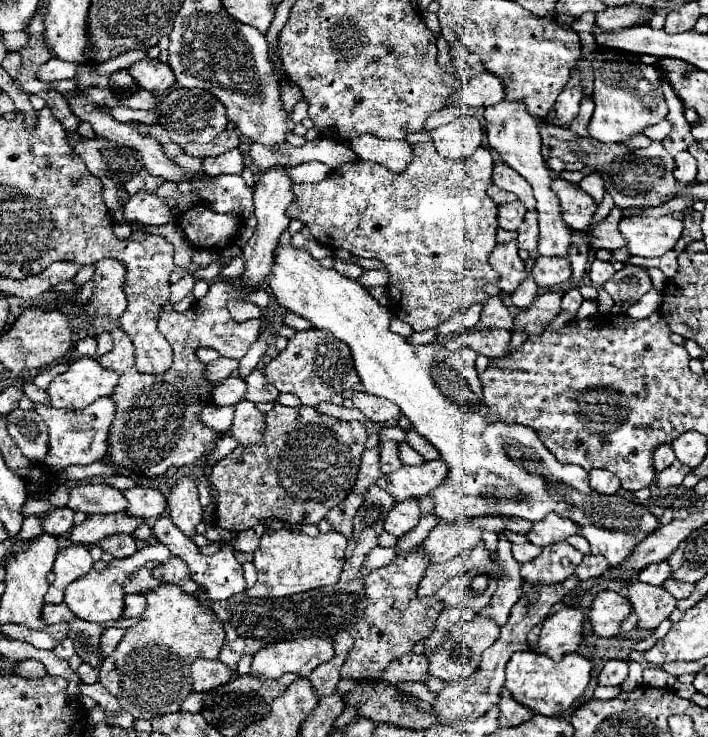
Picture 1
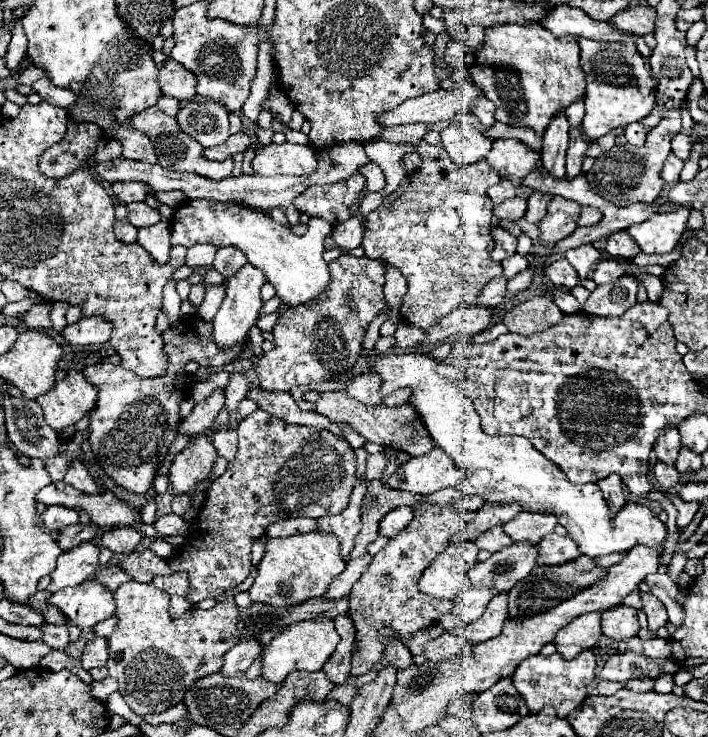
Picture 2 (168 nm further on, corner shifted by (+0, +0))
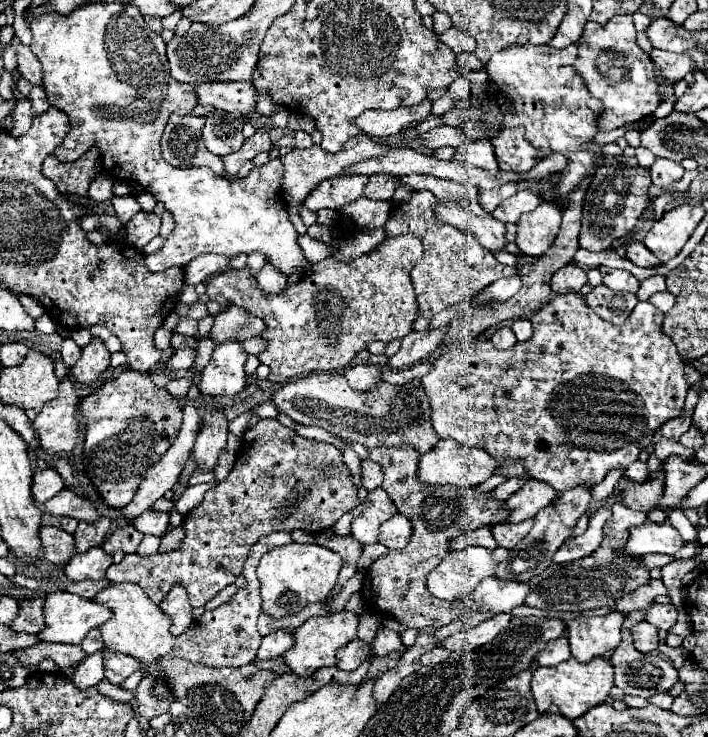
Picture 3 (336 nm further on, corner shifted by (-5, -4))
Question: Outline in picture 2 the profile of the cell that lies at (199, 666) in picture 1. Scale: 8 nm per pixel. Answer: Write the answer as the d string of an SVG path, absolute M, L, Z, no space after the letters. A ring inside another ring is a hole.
M244 641L234 645L226 655L224 655L224 665L220 669L222 675L226 677L234 677L240 671L246 671L250 667L250 663L260 655L262 645L258 641Z

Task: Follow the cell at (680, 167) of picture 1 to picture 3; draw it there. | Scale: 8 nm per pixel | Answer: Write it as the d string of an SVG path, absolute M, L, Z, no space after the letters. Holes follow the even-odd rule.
M655 159L653 167L649 171L649 177L655 185L665 187L665 185L679 181L683 177L683 173L685 173L685 169L679 163L675 163L671 159Z

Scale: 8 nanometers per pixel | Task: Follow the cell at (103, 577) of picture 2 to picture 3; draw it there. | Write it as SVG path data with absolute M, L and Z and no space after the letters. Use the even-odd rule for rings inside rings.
M101 579L101 581L83 581L83 583L69 583L65 589L75 593L75 595L81 595L85 599L93 599L95 593L99 593L103 587L107 587L109 581L107 579Z

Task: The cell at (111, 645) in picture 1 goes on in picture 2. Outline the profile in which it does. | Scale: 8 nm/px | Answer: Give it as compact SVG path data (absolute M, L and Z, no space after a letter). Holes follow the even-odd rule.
M96 637L96 639L88 641L80 661L82 661L84 669L106 665L106 661L108 661L108 639L106 637Z

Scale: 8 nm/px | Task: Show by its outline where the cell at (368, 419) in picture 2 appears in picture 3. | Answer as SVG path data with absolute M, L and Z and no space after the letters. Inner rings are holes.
M311 373L303 379L281 385L271 401L295 423L315 425L343 439L371 447L413 445L417 451L431 451L439 435L431 425L431 405L421 385L381 383L371 391L353 391L341 373Z

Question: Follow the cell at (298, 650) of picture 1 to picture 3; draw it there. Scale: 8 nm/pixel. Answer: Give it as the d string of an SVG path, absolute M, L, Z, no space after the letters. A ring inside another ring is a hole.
M339 611L325 617L311 617L301 627L297 627L295 645L283 655L283 659L287 661L291 671L299 677L307 677L307 675L313 675L317 669L331 667L337 661L335 659L337 649L345 647L349 641L357 637L357 625L359 625L359 617L349 611Z

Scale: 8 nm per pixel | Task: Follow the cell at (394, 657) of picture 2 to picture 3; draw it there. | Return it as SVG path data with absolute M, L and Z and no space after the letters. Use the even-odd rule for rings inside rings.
M379 627L379 631L375 633L375 643L371 643L371 647L373 647L373 653L379 655L379 657L387 655L391 651L399 651L399 653L405 651L401 637L387 627Z

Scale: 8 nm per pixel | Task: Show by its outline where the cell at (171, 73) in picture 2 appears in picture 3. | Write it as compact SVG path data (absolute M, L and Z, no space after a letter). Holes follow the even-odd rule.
M203 83L195 87L201 105L215 105L233 115L255 113L255 87L251 83Z

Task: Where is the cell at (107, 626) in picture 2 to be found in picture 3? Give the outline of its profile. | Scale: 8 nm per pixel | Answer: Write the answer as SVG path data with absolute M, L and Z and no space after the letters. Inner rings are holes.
M93 629L93 631L83 639L81 649L83 649L87 655L91 655L91 653L103 649L103 641L101 641L101 633L99 633L99 629Z

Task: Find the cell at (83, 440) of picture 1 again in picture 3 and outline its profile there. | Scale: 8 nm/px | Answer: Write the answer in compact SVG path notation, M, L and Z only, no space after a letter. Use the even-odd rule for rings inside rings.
M45 469L45 471L37 471L33 475L31 495L33 495L35 503L45 503L55 493L59 493L63 487L65 487L65 483L63 483L61 475L57 475L57 471L53 471L53 469Z

